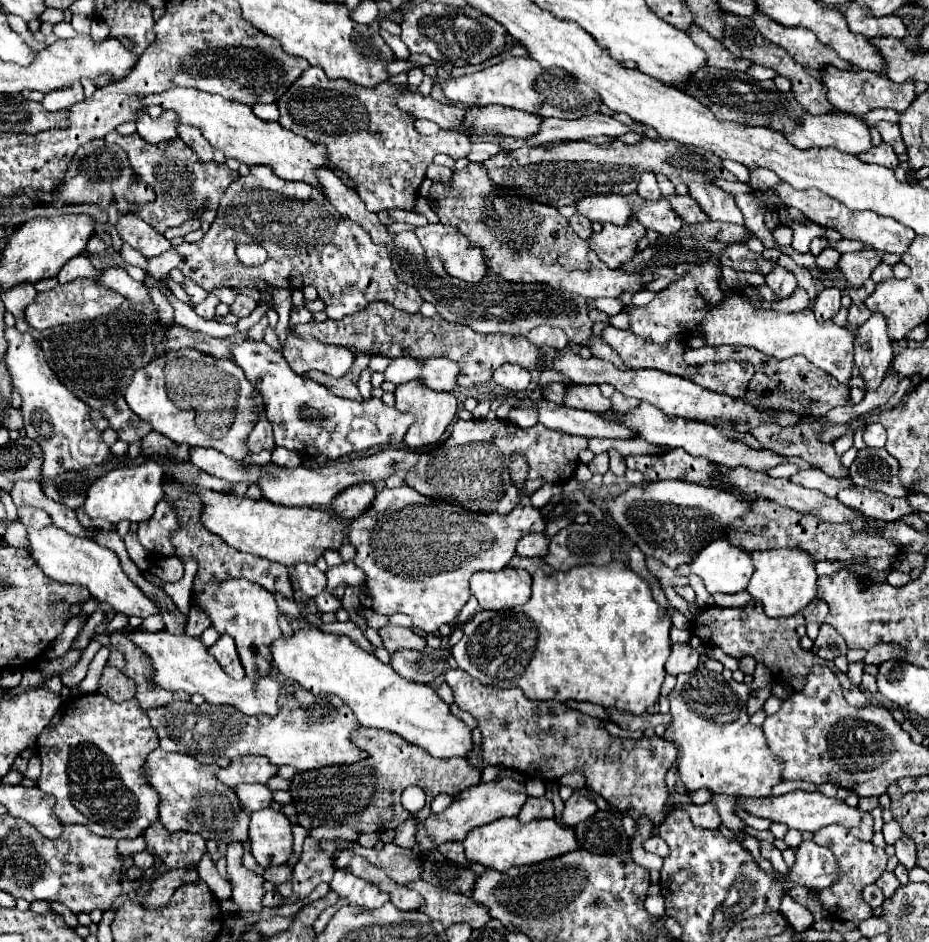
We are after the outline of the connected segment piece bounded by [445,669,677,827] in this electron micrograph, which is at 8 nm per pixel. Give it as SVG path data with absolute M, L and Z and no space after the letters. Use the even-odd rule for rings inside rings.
M449 669L445 681L451 685L459 709L477 719L483 735L483 765L503 765L543 781L557 781L571 771L585 773L587 785L623 815L635 821L647 817L653 827L661 825L669 799L665 775L677 755L673 743L661 737L641 737L639 747L633 739L611 735L601 719L567 709L559 701L531 701L521 689L485 687L461 669Z

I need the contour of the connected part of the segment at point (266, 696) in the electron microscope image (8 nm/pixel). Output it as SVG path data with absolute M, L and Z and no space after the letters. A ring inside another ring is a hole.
M131 631L131 641L141 647L145 653L151 655L153 665L155 665L155 675L153 681L157 685L161 685L167 691L185 691L189 695L203 695L207 703L213 705L233 705L235 709L239 709L245 715L277 715L277 699L283 691L283 685L273 679L273 677L259 677L259 679L251 679L251 677L243 677L241 681L235 681L233 677L229 677L221 665L217 663L217 659L213 655L209 655L207 647L201 643L201 639L193 639L189 635L171 635L167 631L157 631L157 633L149 633L149 631Z

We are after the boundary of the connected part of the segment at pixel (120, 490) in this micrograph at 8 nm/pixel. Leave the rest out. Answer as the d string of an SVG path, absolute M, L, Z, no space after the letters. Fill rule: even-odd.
M147 461L147 463L143 463L139 467L131 467L131 469L109 471L107 475L99 477L89 487L87 501L85 501L85 513L91 519L105 519L105 521L109 521L113 525L117 525L123 519L133 521L133 523L147 521L153 515L155 505L163 499L161 477L163 477L163 471L153 461Z

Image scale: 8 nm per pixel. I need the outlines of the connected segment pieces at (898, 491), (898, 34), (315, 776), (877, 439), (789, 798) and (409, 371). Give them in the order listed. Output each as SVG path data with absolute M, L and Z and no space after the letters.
M861 449L851 463L855 485L881 491L889 497L907 497L909 489L899 479L899 463L885 449Z
M857 1L849 3L845 11L845 19L853 33L859 33L865 37L895 37L895 39L905 37L905 25L899 17L895 15L875 17L869 11L869 7L859 5Z
M357 727L351 733L351 743L355 743L369 757L353 765L331 765L299 771L291 779L289 793L293 795L293 805L297 809L301 827L313 829L321 825L353 825L359 833L381 833L387 829L397 829L405 819L411 817L409 811L401 805L401 793L405 787L419 785L425 791L427 803L415 817L427 819L429 805L435 795L447 793L455 797L463 789L481 781L479 771L471 767L467 759L435 759L423 747L411 745L383 729Z
M869 423L867 429L865 429L865 435L863 435L863 441L869 445L869 447L883 447L885 445L885 427L881 423Z
M791 791L787 795L781 797L767 797L767 799L747 799L747 797L737 797L735 807L743 807L747 813L769 819L769 821L777 821L777 823L785 823L791 829L797 831L811 831L815 833L817 829L823 829L827 825L843 825L843 827L857 827L861 823L861 811L853 809L849 805L845 805L841 799L831 799L825 797L823 793L807 793L807 791Z
M395 357L385 371L385 381L395 385L419 381L435 391L453 391L457 375L457 365L443 357L431 357L425 361L415 357Z

